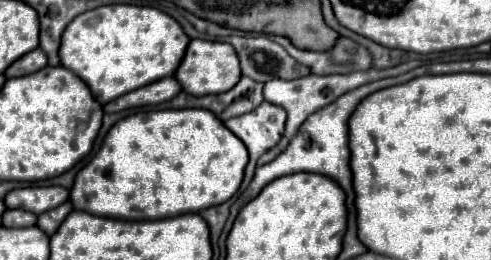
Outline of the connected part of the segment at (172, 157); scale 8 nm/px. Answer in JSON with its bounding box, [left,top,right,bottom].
[71,108,247,220]

